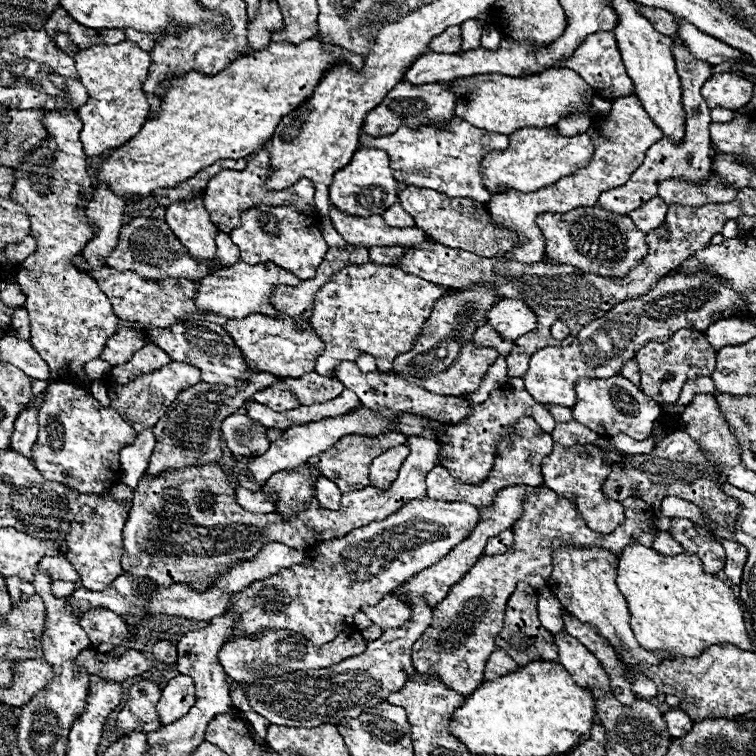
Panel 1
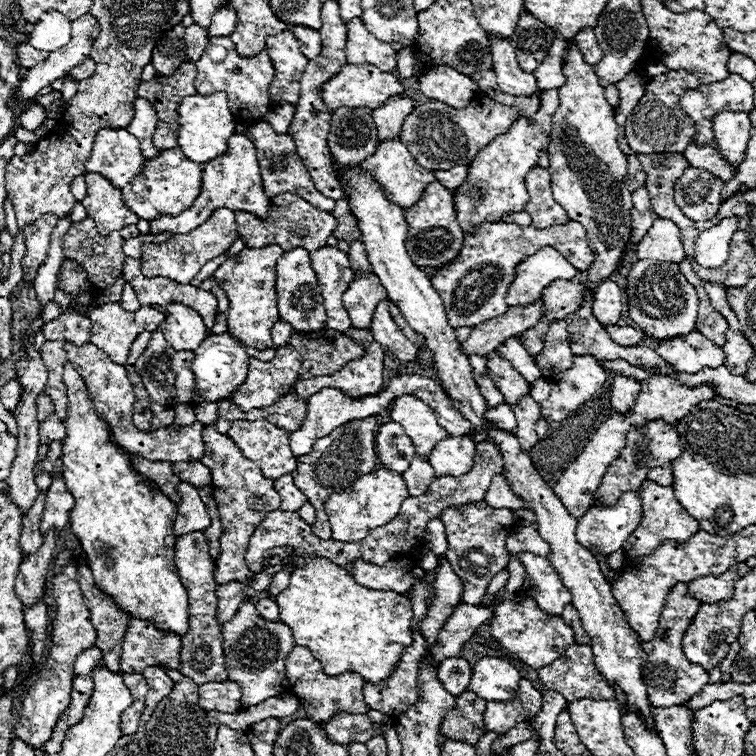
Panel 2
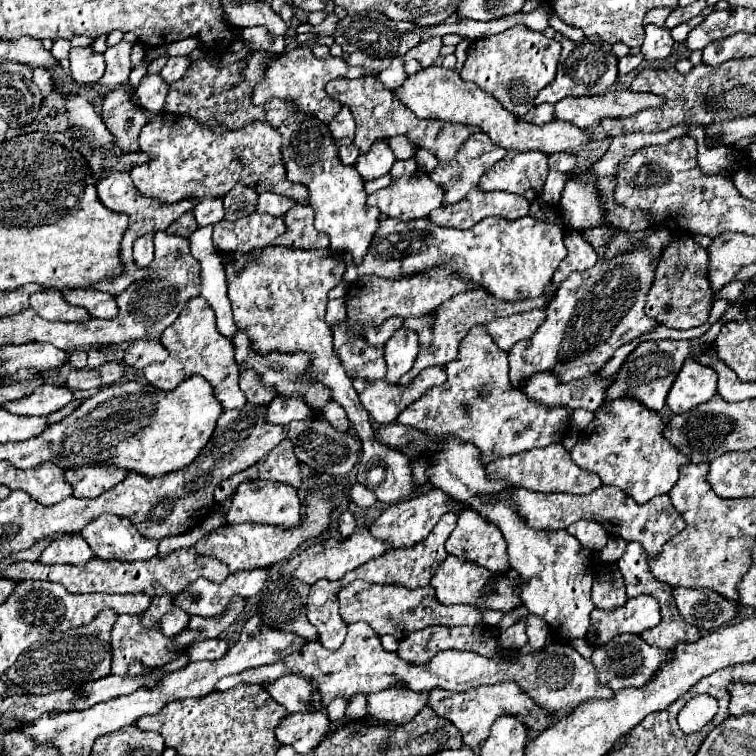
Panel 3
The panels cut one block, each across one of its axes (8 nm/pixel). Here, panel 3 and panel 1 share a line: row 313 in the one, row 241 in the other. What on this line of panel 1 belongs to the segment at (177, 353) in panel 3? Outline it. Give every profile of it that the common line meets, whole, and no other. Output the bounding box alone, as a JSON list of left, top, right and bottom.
[166,196,218,260]

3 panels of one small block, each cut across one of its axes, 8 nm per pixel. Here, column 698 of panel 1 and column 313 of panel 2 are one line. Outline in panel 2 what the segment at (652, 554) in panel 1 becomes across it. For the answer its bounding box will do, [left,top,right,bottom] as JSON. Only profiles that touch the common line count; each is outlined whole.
[274,558,412,684]

